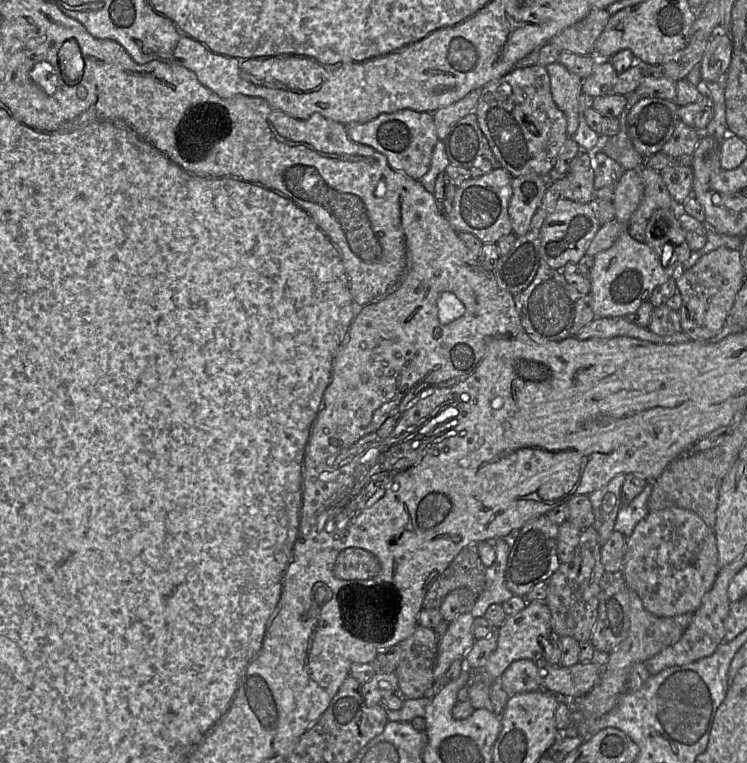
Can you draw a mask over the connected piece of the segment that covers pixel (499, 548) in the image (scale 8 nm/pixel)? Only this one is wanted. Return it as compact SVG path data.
M498 538L494 549L495 560L485 569L484 589L470 612L474 619L483 617L490 605L502 604L513 596L505 584L505 570L510 547L503 539Z

